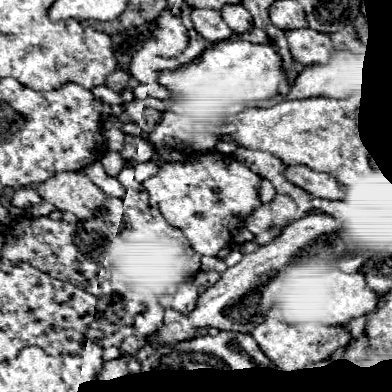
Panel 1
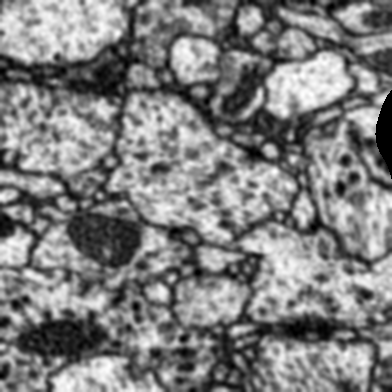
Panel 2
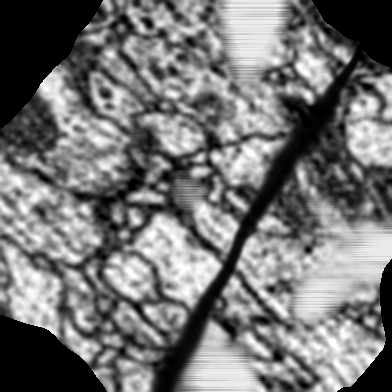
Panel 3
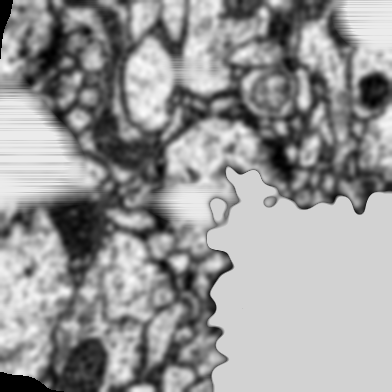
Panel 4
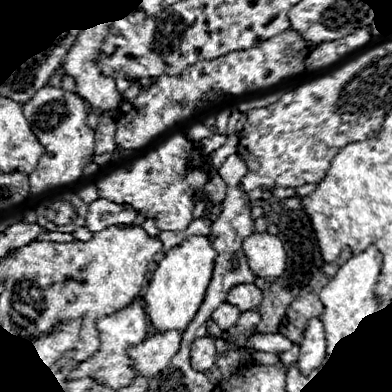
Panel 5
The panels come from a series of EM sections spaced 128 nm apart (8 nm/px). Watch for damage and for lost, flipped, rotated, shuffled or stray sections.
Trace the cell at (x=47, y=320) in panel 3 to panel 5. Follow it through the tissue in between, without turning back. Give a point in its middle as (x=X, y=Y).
(x=348, y=315)

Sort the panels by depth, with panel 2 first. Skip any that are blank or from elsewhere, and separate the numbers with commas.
2, 4, 5, 1, 3

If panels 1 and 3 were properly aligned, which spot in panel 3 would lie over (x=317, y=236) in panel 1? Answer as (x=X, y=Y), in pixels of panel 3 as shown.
(x=328, y=193)

